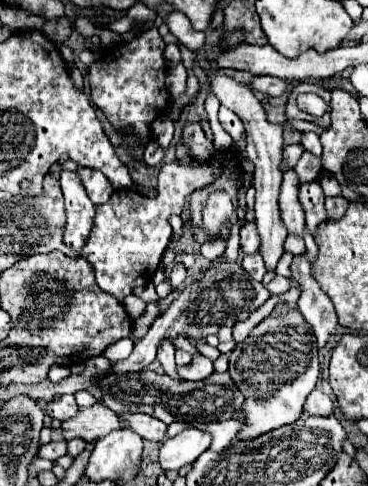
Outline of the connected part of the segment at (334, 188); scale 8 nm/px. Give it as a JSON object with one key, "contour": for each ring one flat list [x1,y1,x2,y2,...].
{"contour":[[324,172,319,179,319,183,326,197,341,195,341,185,332,174]]}

